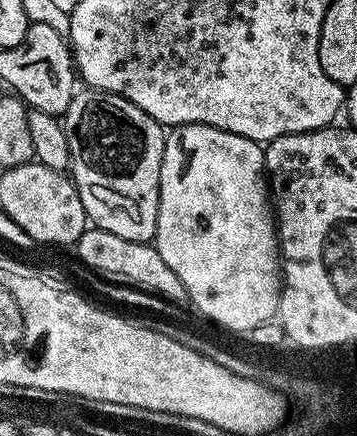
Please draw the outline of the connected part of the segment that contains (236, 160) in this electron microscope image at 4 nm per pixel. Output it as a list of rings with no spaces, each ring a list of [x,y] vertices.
[[[183,123],[181,127],[171,128],[164,140],[164,152],[162,153],[160,204],[158,205],[158,221],[156,222],[154,246],[162,257],[162,261],[166,261],[166,265],[170,265],[170,269],[174,269],[174,273],[178,273],[178,281],[182,281],[190,303],[193,303],[206,318],[213,319],[218,326],[225,327],[228,331],[247,333],[256,326],[273,322],[280,310],[282,256],[278,242],[274,204],[270,198],[270,184],[264,170],[264,153],[261,144],[254,142],[253,139],[247,139],[241,135],[235,135],[229,131],[211,127],[205,123]]]

